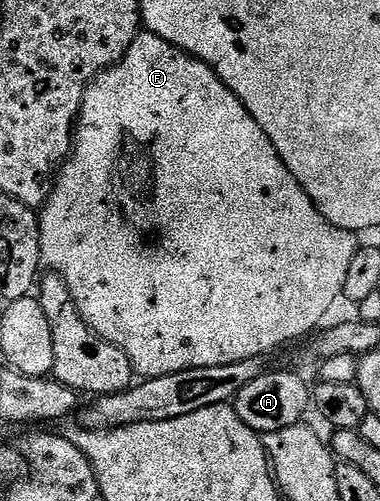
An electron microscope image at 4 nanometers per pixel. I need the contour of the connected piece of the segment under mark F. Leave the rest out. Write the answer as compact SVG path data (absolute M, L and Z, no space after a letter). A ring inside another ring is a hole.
M147 30L141 31L134 42L130 42L116 67L105 68L88 85L83 109L74 125L74 147L54 181L52 193L38 219L41 265L63 278L81 318L97 336L118 345L133 362L140 362L148 356L149 373L152 374L264 358L267 352L291 340L311 337L325 323L327 308L343 297L346 274L350 274L350 262L354 262L358 251L357 233L334 226L316 209L316 203L306 194L298 178L290 174L286 162L282 162L262 126L258 126L244 103L220 81L219 73ZM116 172L124 172L122 188Z

